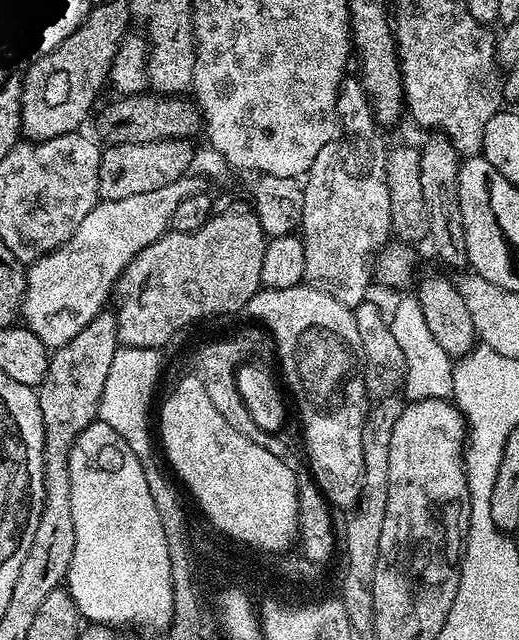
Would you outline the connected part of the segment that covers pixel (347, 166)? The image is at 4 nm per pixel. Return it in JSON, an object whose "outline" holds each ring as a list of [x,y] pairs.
{"outline":[[[348,78],[340,85],[334,120],[338,125],[338,132],[340,128],[341,136],[337,140],[336,137],[330,138],[326,146],[318,150],[318,158],[314,158],[303,181],[304,201],[299,231],[306,250],[304,280],[311,287],[330,294],[330,298],[354,310],[359,304],[365,303],[367,296],[364,295],[368,292],[368,283],[374,280],[374,268],[370,263],[374,253],[389,243],[394,232],[390,214],[390,190],[386,182],[388,148],[380,137],[381,125],[376,123],[376,115],[372,113],[372,105],[359,79]]]}

